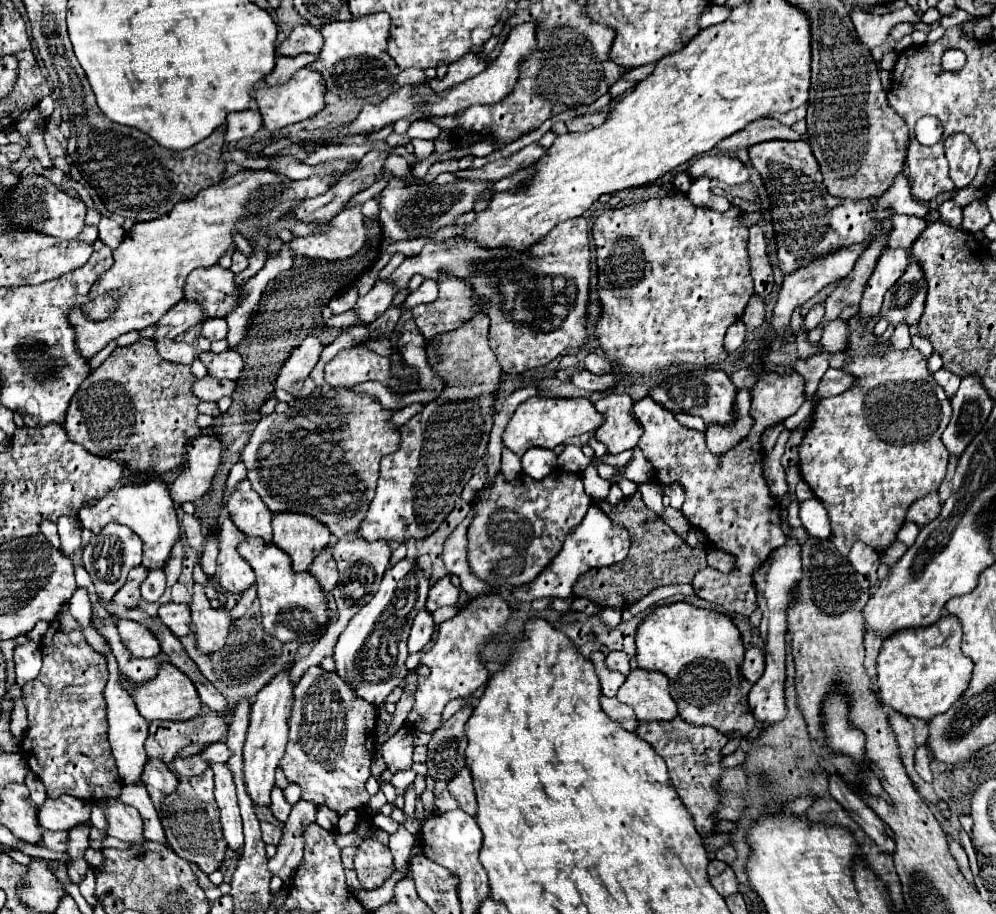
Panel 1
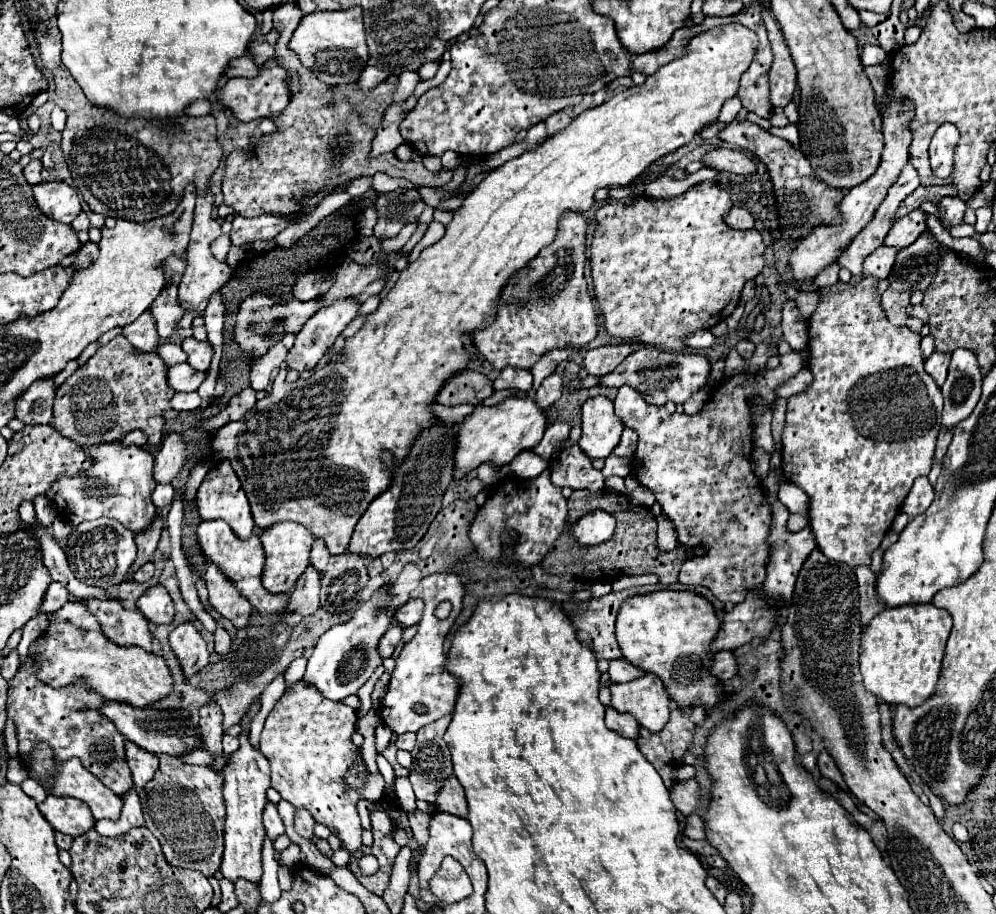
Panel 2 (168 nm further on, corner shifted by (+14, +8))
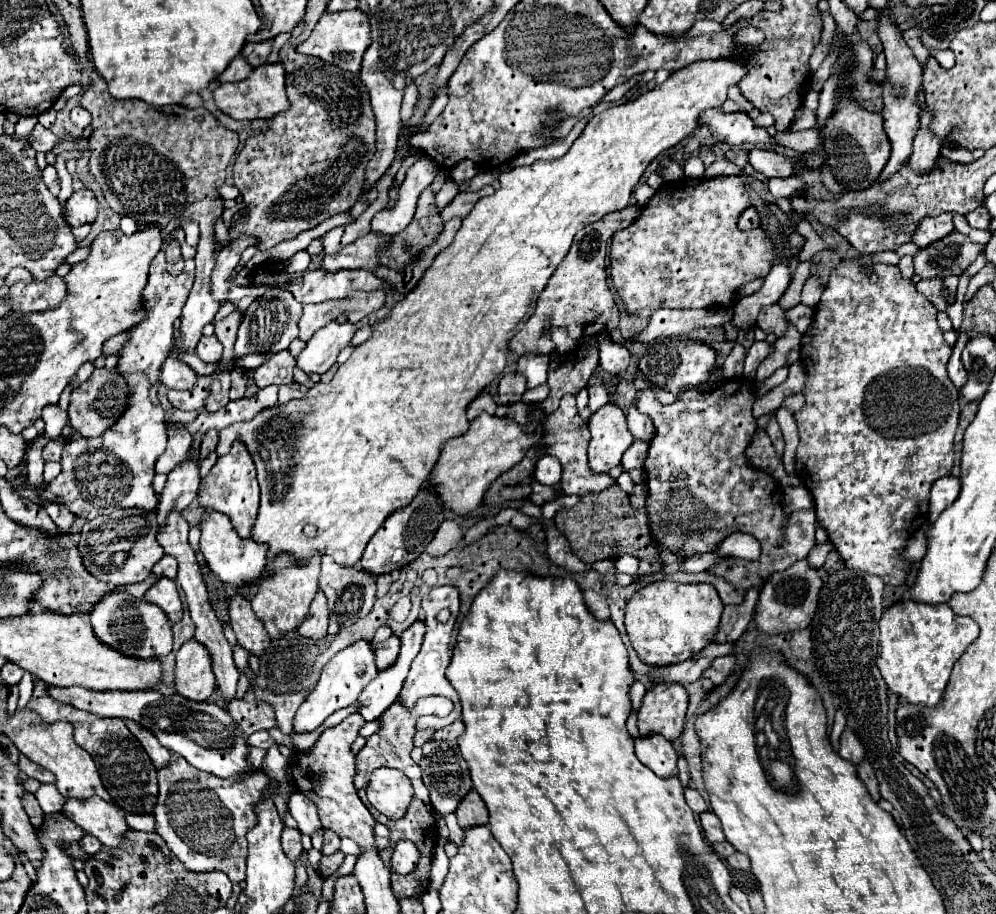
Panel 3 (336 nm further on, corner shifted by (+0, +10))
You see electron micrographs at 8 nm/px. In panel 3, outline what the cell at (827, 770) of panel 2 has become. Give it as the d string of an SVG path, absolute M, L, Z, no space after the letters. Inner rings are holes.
M849 728L843 730L837 752L839 752L841 758L845 758L845 760L851 762L851 764L859 764L859 762L865 758L865 752L863 752L863 746L861 746L859 738L857 738Z

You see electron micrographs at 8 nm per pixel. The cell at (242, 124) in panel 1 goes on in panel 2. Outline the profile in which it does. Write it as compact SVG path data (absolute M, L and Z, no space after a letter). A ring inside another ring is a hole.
M195 100L185 110L187 116L205 116L209 112L211 112L211 102L207 102L207 100Z

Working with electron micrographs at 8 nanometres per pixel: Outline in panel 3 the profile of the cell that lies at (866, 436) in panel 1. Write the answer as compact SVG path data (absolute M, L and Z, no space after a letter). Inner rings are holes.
M843 260L829 276L829 282L823 290L823 296L815 308L815 318L809 330L801 338L801 364L805 366L809 380L803 388L805 396L805 406L795 414L795 422L799 428L799 448L797 448L797 464L795 464L795 474L799 476L801 484L811 492L815 500L815 512L817 520L825 528L831 544L843 558L847 568L857 568L865 570L869 574L879 576L885 584L901 584L909 572L909 564L901 560L901 550L905 548L907 538L925 524L927 520L927 504L929 504L929 490L931 484L941 478L951 474L955 454L953 454L953 436L957 430L959 422L959 390L953 386L953 382L947 376L947 360L951 356L951 348L943 340L943 334L937 326L937 308L915 290L915 286L905 280L899 272L897 266L889 264L873 264L871 268L861 268L857 260ZM869 272L877 276L875 282L869 280Z

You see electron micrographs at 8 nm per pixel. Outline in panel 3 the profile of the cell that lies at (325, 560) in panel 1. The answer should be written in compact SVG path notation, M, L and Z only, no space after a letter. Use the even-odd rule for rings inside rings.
M319 590L315 594L315 600L311 602L311 608L307 612L307 620L303 620L303 624L297 628L297 632L301 636L307 638L325 638L327 634L327 622L329 622L329 608L327 608L327 598L323 596L323 592Z

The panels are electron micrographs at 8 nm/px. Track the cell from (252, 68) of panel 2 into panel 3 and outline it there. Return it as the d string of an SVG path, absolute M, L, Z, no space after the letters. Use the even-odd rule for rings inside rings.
M237 56L235 60L231 60L231 64L227 66L227 70L219 76L221 82L235 82L235 80L243 80L253 72L253 68L249 68L249 62L243 56Z

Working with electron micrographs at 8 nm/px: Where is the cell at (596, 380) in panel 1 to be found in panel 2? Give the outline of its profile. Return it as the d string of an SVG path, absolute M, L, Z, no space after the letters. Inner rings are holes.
M639 348L629 358L617 366L615 372L601 378L601 386L631 386L635 388L645 402L663 406L665 402L673 400L675 404L683 404L693 392L707 384L709 378L709 360L703 354L681 354L681 352L667 352L655 348Z

